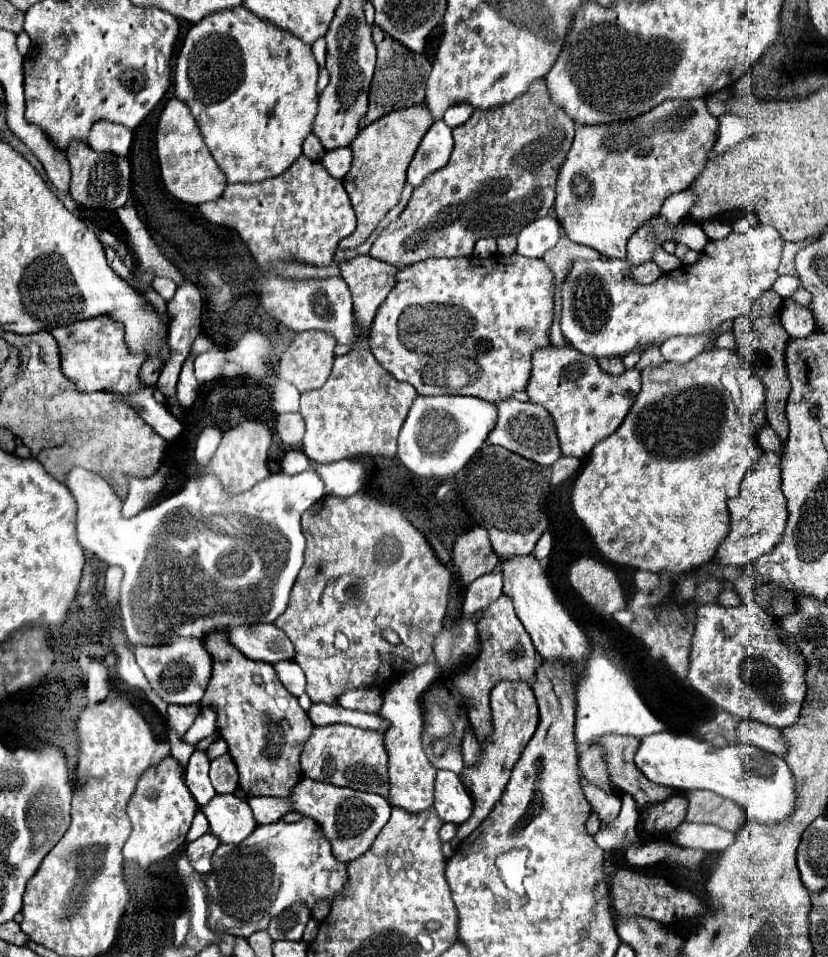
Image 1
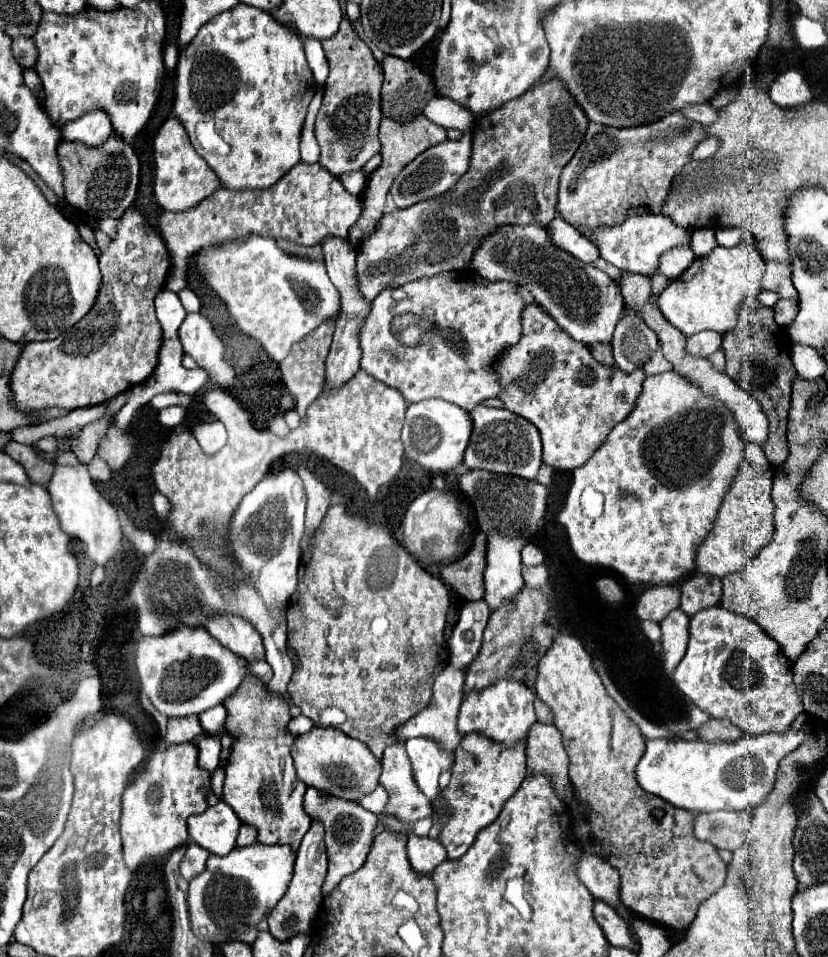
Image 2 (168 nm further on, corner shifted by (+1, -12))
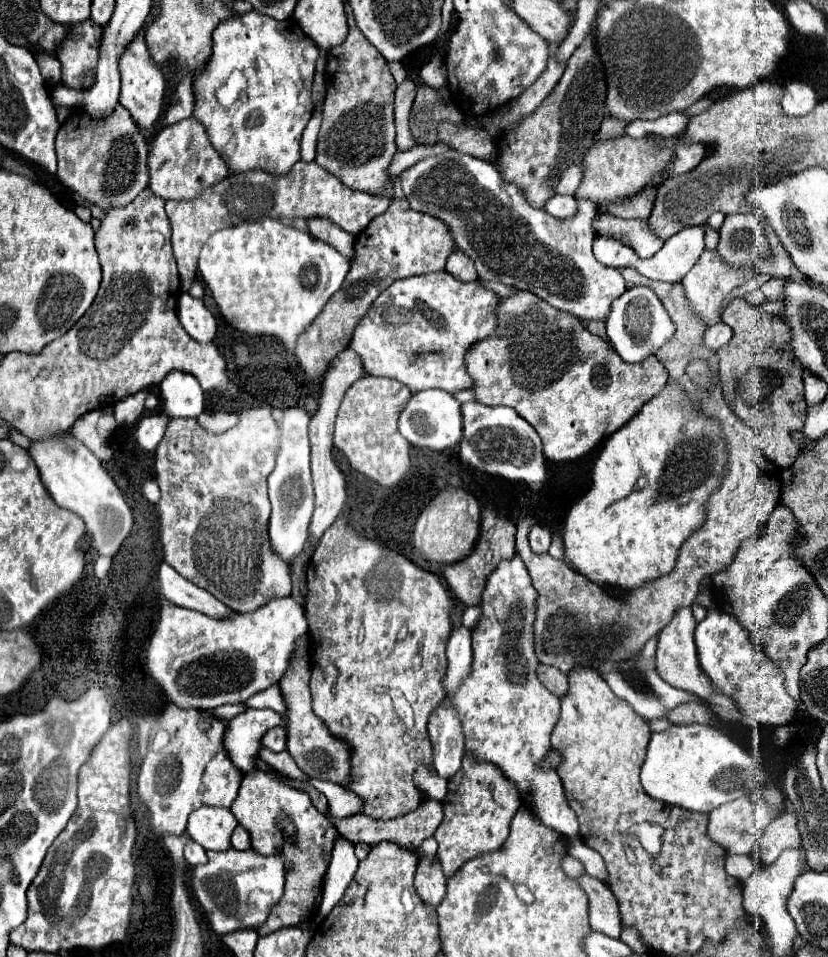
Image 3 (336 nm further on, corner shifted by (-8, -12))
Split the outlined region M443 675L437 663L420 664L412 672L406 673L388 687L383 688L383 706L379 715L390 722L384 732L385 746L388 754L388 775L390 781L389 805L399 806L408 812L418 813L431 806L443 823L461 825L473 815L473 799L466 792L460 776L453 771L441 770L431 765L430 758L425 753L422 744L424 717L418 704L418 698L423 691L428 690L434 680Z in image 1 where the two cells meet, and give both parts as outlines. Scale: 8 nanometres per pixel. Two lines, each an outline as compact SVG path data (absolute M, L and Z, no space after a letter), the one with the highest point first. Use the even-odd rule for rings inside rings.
M437 663L420 664L412 672L406 673L388 687L383 688L383 706L379 715L390 722L384 732L385 746L388 754L388 775L390 781L389 805L399 806L408 812L418 813L431 808L434 804L435 779L438 768L431 765L430 758L425 753L422 744L424 717L418 704L418 698L423 691L428 690L434 680L443 675Z
M438 769L435 788L433 807L443 823L461 825L471 818L473 799L466 792L458 774Z

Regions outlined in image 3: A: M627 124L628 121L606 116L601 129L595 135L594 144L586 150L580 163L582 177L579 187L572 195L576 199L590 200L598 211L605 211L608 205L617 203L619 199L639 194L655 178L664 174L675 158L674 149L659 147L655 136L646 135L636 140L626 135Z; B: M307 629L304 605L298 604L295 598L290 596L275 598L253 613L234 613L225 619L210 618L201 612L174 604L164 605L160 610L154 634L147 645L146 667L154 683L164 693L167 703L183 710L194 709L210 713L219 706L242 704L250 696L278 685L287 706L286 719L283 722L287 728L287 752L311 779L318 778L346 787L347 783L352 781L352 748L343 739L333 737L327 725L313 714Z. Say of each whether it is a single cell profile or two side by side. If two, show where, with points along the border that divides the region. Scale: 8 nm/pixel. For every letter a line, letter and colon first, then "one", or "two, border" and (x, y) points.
A: two, border (625, 135), (605, 137), (594, 141)
B: two, border (305, 634), (303, 633), (294, 642), (289, 667), (280, 678), (278, 684)

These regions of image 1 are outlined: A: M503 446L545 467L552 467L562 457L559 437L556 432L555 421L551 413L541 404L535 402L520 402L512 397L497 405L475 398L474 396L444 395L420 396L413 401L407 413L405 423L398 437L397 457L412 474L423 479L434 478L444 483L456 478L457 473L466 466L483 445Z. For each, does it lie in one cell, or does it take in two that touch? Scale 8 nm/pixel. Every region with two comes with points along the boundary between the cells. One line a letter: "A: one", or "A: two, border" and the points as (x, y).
A: two, border (496, 405), (497, 420), (488, 435), (487, 443)

